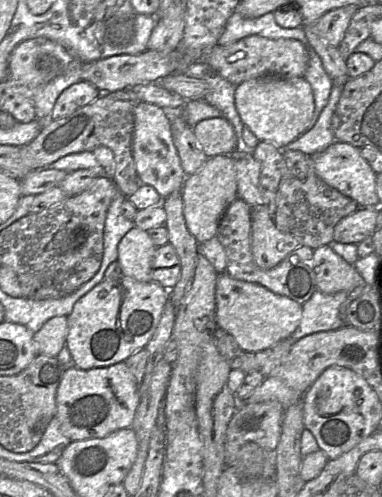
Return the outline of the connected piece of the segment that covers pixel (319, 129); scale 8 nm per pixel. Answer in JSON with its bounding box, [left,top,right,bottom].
[285,84,344,156]

